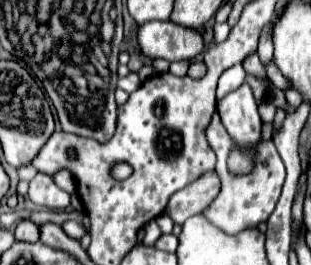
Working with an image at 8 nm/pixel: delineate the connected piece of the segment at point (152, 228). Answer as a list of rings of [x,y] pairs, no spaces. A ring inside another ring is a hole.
[[[151,220],[151,222],[149,222],[147,226],[144,227],[145,237],[143,243],[147,246],[154,246],[156,241],[162,235],[162,232],[160,231],[160,228],[157,223],[153,222],[155,222],[155,220]]]

